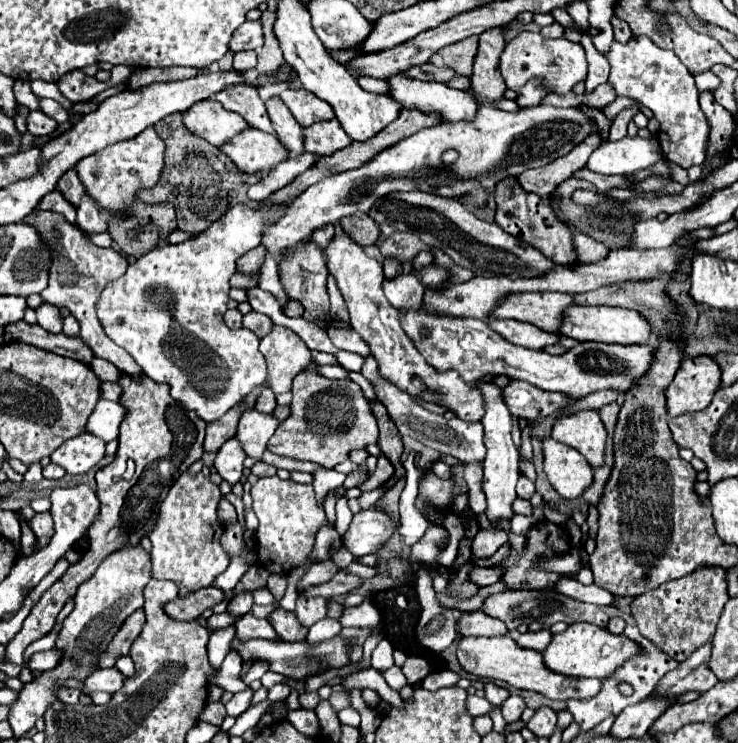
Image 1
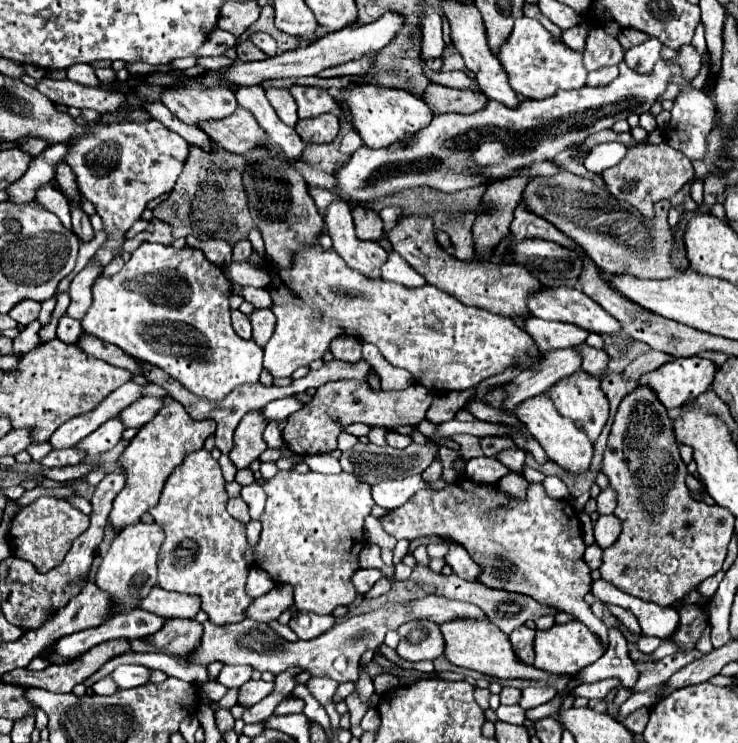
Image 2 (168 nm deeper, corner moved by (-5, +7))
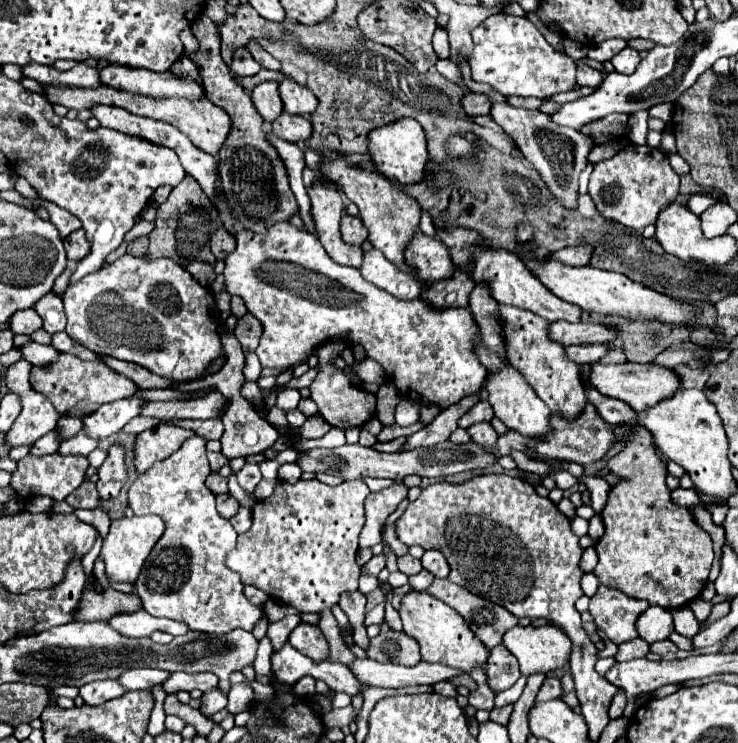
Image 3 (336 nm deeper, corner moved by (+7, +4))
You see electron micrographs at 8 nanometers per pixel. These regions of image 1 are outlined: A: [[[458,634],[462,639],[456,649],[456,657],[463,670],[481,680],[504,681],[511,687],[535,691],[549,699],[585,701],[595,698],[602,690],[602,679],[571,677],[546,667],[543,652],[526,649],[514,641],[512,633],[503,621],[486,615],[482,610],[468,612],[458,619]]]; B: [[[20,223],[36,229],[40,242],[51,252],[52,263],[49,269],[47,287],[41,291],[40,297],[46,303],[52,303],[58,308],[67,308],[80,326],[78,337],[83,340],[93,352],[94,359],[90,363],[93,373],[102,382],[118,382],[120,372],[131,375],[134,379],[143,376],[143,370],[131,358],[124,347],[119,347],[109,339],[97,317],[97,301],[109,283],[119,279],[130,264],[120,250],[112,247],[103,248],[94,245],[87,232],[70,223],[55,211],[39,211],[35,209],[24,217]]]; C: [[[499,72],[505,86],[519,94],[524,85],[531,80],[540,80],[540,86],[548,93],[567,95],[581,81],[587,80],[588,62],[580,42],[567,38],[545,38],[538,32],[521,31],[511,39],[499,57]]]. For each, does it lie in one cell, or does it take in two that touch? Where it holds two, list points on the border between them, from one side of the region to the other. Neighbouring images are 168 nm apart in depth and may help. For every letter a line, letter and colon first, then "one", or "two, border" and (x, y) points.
A: two, border (511, 635), (486, 636), (462, 636)
B: two, border (94, 357), (108, 360), (120, 371)
C: one

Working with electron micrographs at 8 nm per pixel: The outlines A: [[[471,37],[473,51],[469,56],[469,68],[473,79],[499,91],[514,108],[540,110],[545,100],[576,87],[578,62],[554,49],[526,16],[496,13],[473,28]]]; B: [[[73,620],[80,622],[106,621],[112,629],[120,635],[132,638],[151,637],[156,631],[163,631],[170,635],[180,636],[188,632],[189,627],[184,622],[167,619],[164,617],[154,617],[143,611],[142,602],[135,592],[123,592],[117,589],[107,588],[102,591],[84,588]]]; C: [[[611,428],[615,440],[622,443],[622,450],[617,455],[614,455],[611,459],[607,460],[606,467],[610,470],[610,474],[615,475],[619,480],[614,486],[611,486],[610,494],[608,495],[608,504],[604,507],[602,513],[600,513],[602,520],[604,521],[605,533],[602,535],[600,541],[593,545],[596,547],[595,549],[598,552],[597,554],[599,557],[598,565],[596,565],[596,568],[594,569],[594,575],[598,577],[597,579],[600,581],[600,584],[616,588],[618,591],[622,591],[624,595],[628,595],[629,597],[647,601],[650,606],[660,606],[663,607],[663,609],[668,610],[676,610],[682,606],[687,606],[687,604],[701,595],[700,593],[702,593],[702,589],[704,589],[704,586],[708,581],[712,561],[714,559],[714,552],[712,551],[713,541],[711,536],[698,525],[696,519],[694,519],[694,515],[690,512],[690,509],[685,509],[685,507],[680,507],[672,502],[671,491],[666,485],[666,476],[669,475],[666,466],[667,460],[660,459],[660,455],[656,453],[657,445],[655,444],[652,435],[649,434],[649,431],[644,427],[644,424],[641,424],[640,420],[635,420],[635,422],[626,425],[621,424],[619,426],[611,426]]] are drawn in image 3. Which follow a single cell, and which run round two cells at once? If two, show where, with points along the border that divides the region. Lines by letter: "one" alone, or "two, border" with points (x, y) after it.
A: two, border (507, 97), (513, 95), (535, 96), (544, 100)
B: two, border (142, 610), (114, 614), (106, 621)
C: one

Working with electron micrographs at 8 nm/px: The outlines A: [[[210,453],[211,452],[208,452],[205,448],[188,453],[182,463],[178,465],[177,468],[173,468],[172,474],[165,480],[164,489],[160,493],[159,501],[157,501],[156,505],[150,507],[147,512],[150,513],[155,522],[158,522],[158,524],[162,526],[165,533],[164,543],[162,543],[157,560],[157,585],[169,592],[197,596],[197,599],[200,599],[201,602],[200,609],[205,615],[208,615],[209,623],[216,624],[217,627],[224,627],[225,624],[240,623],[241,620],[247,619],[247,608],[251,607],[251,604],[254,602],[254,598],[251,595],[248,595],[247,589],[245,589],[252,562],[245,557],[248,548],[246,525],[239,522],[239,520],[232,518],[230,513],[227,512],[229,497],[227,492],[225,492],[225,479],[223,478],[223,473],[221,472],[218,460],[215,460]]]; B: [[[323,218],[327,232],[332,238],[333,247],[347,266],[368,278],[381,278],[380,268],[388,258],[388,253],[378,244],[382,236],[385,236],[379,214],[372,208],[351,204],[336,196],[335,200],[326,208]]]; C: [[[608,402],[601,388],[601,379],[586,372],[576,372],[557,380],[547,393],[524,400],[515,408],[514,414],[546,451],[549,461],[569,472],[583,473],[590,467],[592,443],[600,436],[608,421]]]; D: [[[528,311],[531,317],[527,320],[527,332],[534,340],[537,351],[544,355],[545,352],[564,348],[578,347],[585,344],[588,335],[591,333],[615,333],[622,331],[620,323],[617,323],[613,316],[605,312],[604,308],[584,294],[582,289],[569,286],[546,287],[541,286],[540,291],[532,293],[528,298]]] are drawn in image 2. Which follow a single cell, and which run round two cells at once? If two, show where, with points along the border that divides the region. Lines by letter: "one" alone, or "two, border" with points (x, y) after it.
A: one
B: two, border (354, 204), (351, 209), (351, 215), (356, 235), (360, 239), (377, 241)
C: two, border (547, 392), (553, 405), (565, 417), (570, 418), (592, 442)
D: two, border (531, 317), (575, 323), (591, 332)

